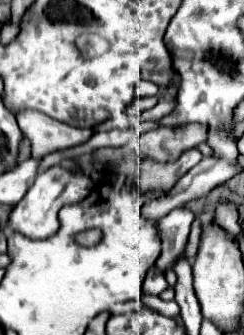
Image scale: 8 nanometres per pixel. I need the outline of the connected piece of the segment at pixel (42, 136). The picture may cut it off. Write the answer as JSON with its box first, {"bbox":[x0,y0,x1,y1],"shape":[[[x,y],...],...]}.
{"bbox":[17,111,93,159],"shape":[[[21,111],[17,115],[17,123],[21,131],[31,139],[33,145],[31,157],[35,159],[41,159],[47,153],[57,149],[83,145],[93,135],[91,129],[79,129],[79,127],[53,121],[51,117],[45,117],[39,111]]]}

